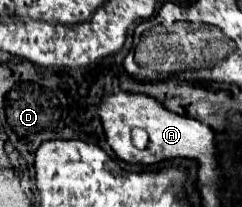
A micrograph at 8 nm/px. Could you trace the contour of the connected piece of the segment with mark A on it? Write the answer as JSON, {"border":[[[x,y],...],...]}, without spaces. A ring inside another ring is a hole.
{"border":[[[111,93],[99,101],[99,119],[103,123],[105,137],[109,137],[109,145],[115,155],[125,163],[141,163],[141,165],[155,165],[175,158],[194,159],[199,165],[197,178],[199,185],[221,181],[220,168],[217,165],[217,147],[215,147],[215,133],[199,123],[197,119],[177,115],[165,109],[159,101],[149,95],[141,93]],[[131,127],[145,127],[151,139],[149,149],[141,151],[131,141]]]}

